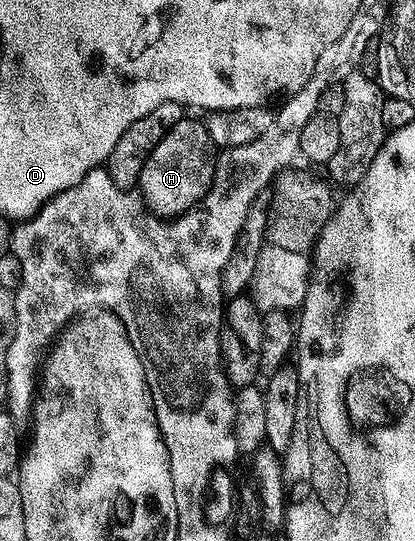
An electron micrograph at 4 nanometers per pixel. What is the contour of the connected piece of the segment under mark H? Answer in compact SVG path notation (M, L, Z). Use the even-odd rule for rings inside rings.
M184 118L177 122L177 126L157 142L141 170L137 192L146 211L154 217L174 218L195 207L211 189L216 155L215 143L209 138L209 130L202 119Z

